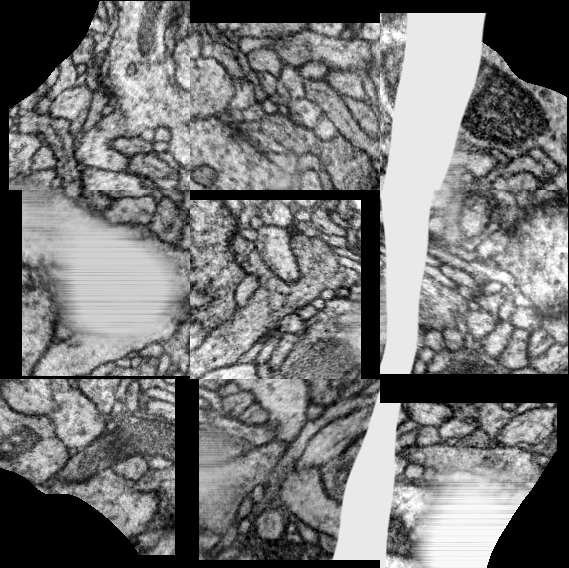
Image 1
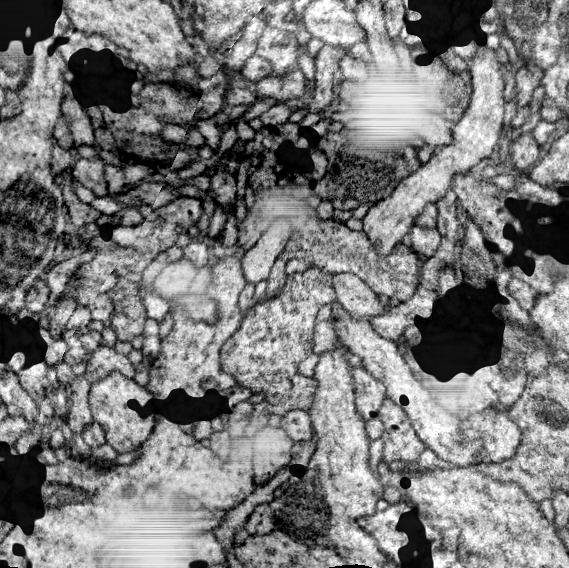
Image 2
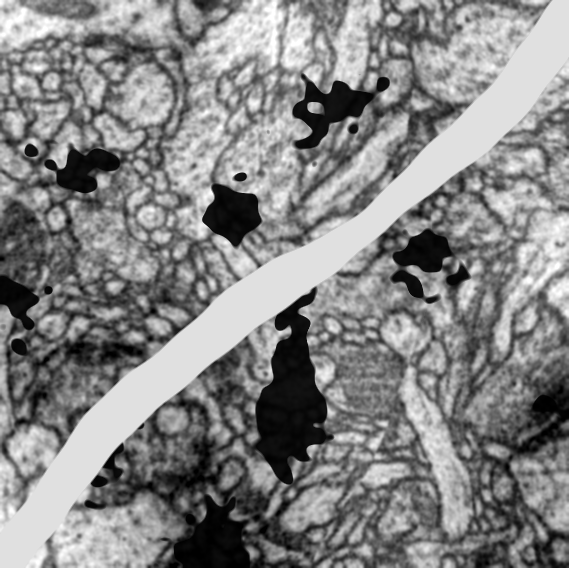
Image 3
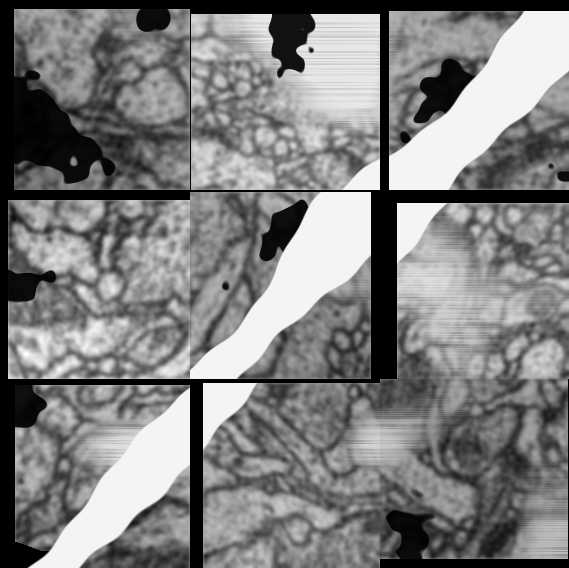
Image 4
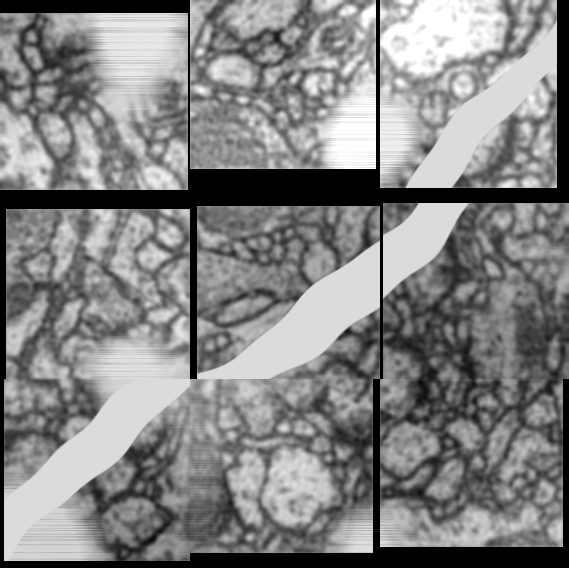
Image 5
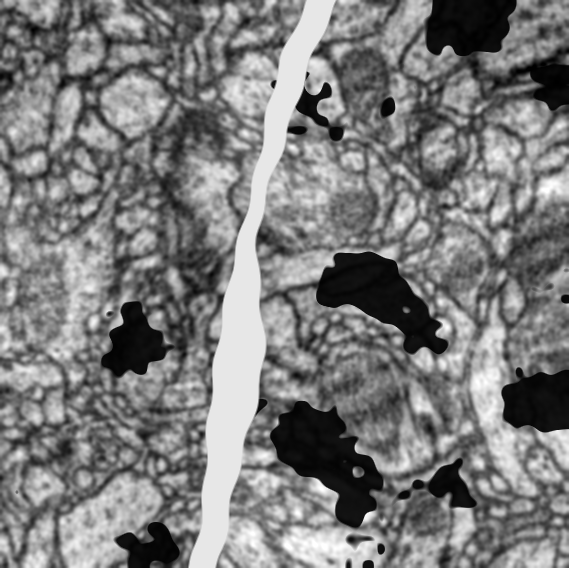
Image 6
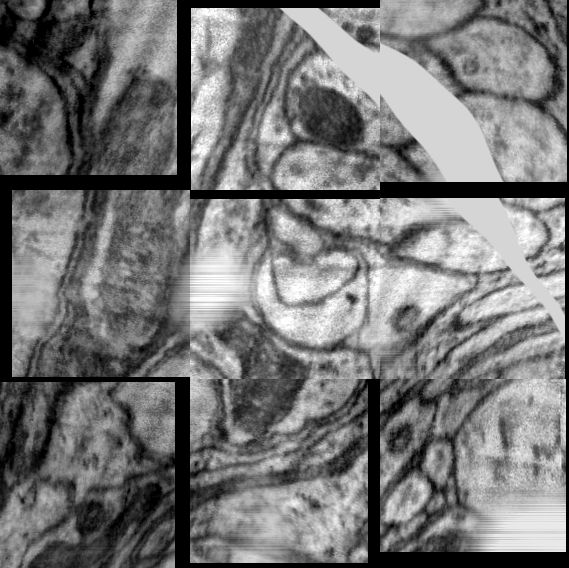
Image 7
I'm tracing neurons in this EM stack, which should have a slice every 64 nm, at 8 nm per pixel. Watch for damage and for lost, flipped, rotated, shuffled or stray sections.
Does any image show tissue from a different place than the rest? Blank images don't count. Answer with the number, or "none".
7

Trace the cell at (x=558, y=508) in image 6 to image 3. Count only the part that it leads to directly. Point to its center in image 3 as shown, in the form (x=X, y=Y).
(x=496, y=519)

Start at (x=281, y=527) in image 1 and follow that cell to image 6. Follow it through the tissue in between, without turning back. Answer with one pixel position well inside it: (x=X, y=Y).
(x=542, y=467)

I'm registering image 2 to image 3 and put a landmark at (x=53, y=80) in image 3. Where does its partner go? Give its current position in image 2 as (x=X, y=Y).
(x=47, y=415)

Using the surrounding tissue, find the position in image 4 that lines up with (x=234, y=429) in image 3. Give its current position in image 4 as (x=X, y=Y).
(x=496, y=265)

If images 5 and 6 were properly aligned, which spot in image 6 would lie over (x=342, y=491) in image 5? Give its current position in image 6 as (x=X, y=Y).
(x=193, y=67)

